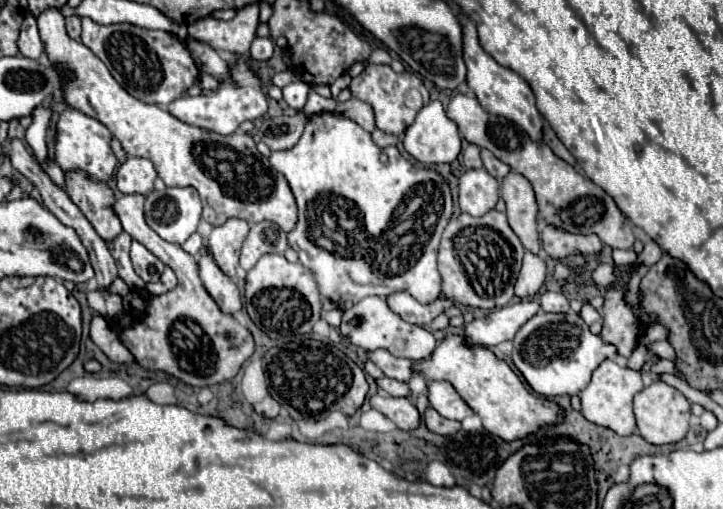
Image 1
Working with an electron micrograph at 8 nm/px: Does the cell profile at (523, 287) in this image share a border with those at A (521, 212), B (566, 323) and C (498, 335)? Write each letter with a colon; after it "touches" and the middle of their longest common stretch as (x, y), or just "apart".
A: touches (532, 251)
B: apart
C: touches (526, 298)

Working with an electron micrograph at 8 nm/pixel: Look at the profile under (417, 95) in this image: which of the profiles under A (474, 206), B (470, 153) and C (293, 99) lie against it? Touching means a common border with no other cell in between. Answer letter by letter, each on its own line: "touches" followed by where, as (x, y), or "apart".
A: apart
B: apart
C: apart

